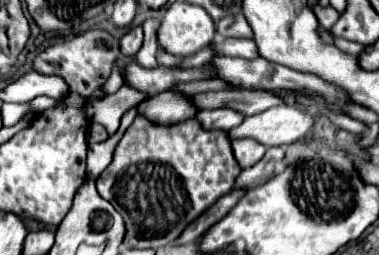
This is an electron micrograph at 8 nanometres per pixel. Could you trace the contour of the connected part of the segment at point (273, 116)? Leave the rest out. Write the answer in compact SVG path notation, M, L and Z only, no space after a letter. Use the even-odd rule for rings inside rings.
M290 105L272 107L258 115L246 117L242 125L232 128L228 135L233 141L236 137L252 137L266 147L290 145L304 137L312 127L312 117Z

